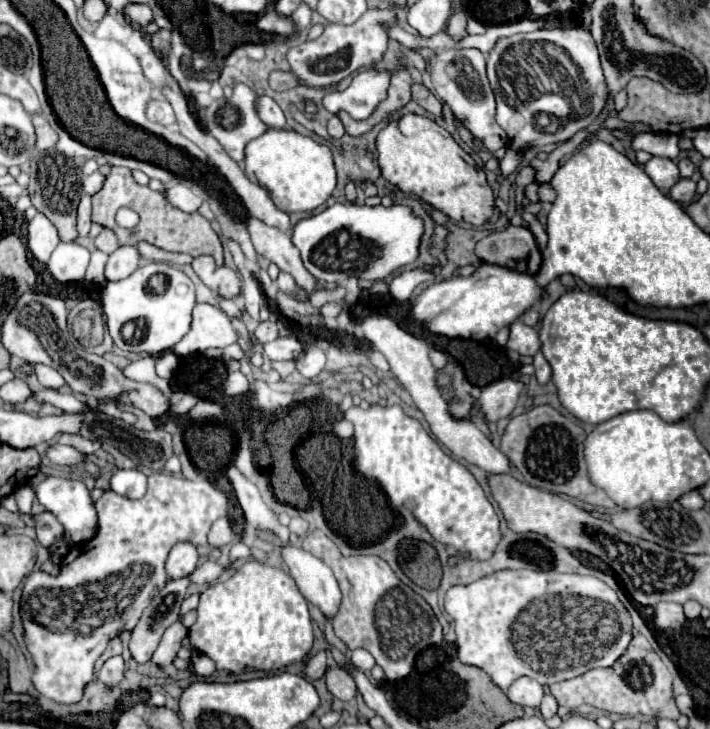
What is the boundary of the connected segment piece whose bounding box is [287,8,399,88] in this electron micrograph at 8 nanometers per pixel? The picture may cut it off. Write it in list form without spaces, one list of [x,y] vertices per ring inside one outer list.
[[[369,8],[355,24],[349,26],[327,24],[317,40],[289,48],[287,52],[289,70],[297,78],[297,84],[301,86],[311,86],[311,88],[337,86],[341,80],[353,76],[361,68],[375,66],[383,58],[389,42],[389,34],[387,34],[389,24],[399,24],[395,8]]]

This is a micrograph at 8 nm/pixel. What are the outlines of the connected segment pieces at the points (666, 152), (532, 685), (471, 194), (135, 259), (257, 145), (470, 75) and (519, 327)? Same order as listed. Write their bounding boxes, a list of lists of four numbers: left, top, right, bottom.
[[633,132,679,160],[507,678,543,708],[375,114,495,226],[105,246,139,282],[245,128,335,214],[429,48,507,152],[507,320,541,356]]

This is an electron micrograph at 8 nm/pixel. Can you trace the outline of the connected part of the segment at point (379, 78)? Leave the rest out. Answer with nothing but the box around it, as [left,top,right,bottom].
[325,70,391,120]

